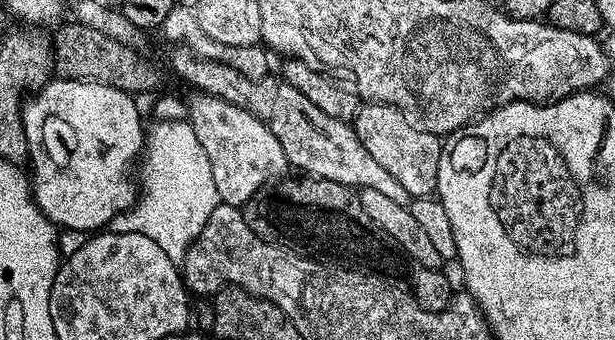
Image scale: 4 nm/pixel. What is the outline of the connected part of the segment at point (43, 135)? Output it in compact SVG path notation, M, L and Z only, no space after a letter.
M50 79L23 104L22 126L28 150L32 196L39 211L59 230L75 229L81 235L90 235L105 230L114 216L134 205L136 185L133 180L130 182L130 168L135 168L144 144L144 117L138 113L134 100L131 94L116 87L91 81Z

